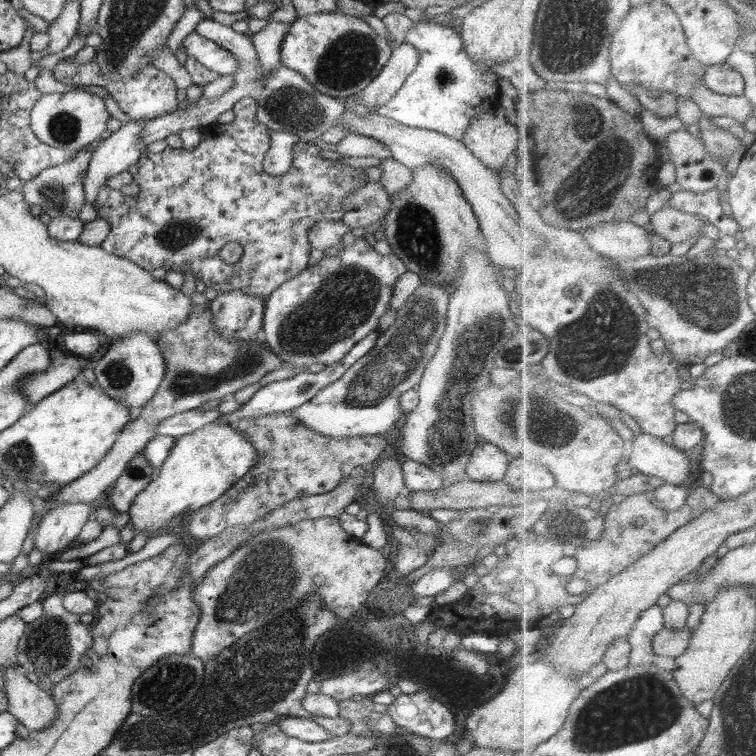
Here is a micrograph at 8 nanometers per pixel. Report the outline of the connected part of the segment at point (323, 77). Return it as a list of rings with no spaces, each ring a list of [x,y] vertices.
[[[344,14],[298,17],[282,40],[280,62],[299,72],[322,94],[345,100],[360,93],[382,70],[393,51],[390,43],[364,20]]]

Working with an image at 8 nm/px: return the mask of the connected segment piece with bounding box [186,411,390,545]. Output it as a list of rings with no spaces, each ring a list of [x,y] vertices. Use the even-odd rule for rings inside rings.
[[[292,411],[238,419],[234,428],[248,436],[255,445],[258,463],[215,502],[192,512],[186,518],[188,536],[194,540],[194,545],[230,527],[246,527],[290,500],[331,492],[340,485],[342,479],[356,474],[356,467],[376,463],[390,441],[380,435],[335,440],[301,424]]]

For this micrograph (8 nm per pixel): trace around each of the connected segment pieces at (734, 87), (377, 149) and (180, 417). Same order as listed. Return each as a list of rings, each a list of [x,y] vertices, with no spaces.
[[[730,63],[709,66],[706,84],[718,94],[726,96],[745,96],[746,80],[744,74]]]
[[[348,133],[338,143],[334,145],[334,152],[338,152],[340,156],[348,156],[348,158],[366,158],[366,156],[374,156],[379,159],[388,158],[392,156],[390,150],[368,136],[362,134]]]
[[[194,408],[188,412],[181,412],[164,418],[164,421],[156,427],[156,435],[172,436],[174,439],[180,439],[194,430],[199,430],[207,424],[214,423],[219,416],[219,412],[214,410],[202,410]]]

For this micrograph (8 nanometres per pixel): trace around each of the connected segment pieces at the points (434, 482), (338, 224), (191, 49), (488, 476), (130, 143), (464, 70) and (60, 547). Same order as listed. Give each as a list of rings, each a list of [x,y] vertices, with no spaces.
[[[406,460],[401,465],[403,471],[403,480],[406,492],[424,492],[439,490],[440,488],[450,487],[448,481],[431,470],[428,466],[414,460]]]
[[[322,219],[308,230],[311,248],[325,250],[332,246],[342,247],[350,238],[351,228],[341,220]]]
[[[194,32],[182,43],[188,55],[192,55],[202,66],[218,74],[234,75],[240,68],[240,61],[236,59],[236,55]]]
[[[482,443],[473,448],[465,467],[465,474],[470,480],[480,482],[503,481],[509,458],[498,446]]]
[[[130,120],[123,124],[120,129],[114,131],[110,137],[100,141],[98,146],[92,150],[92,156],[88,167],[86,167],[85,176],[83,178],[83,189],[85,200],[90,204],[95,204],[99,198],[100,189],[106,188],[106,179],[124,171],[130,170],[137,164],[146,146],[142,143],[142,125],[140,121]]]
[[[429,19],[414,21],[406,32],[405,42],[418,49],[419,62],[392,101],[374,112],[412,128],[433,130],[462,141],[470,121],[478,113],[498,107],[508,99],[504,78],[480,69],[466,54],[460,34],[448,27],[445,20],[441,24]]]
[[[84,502],[57,504],[47,510],[34,536],[34,548],[42,551],[44,561],[68,549],[95,510]]]

